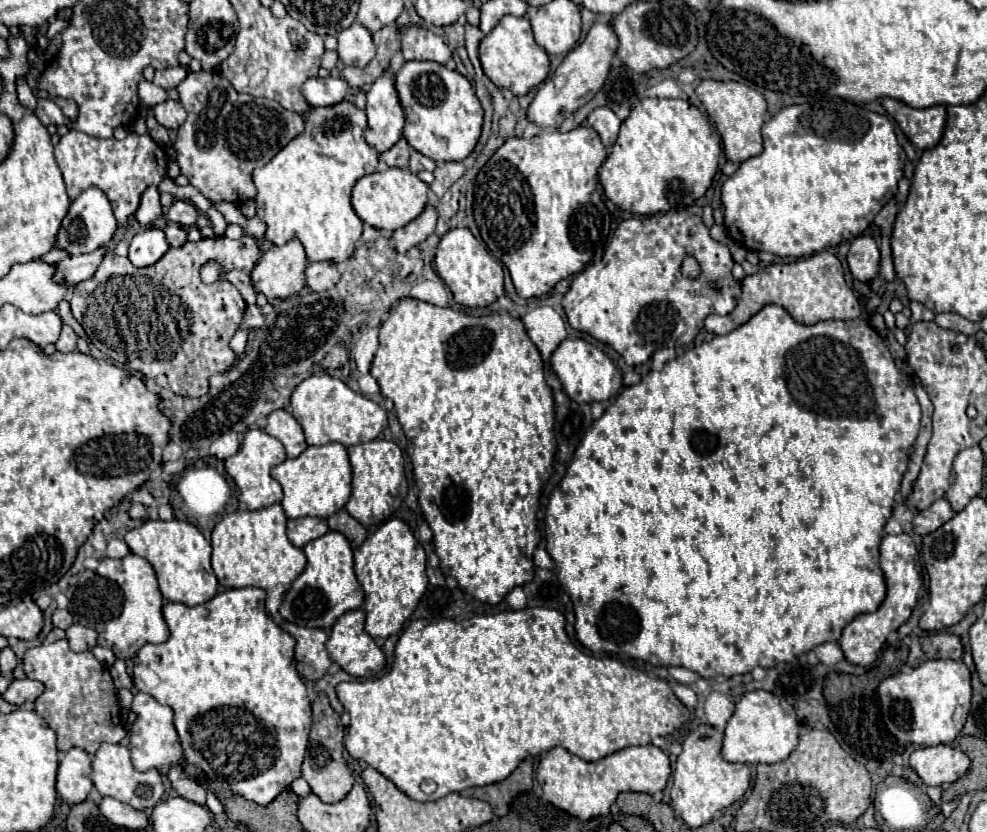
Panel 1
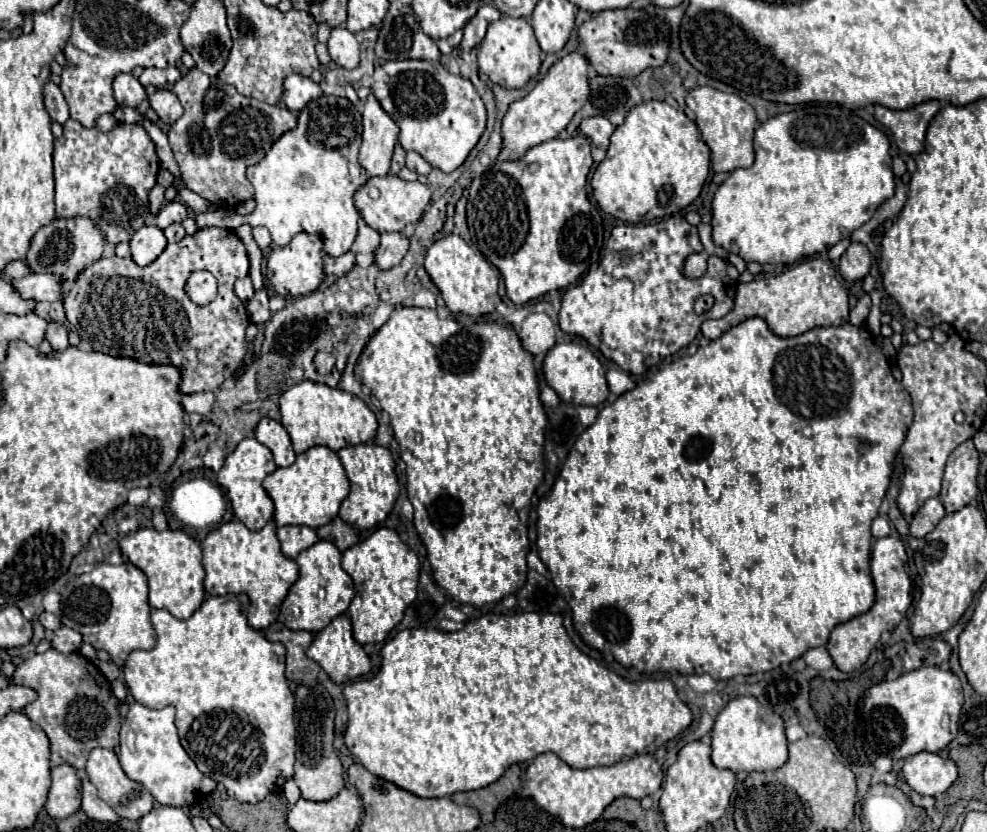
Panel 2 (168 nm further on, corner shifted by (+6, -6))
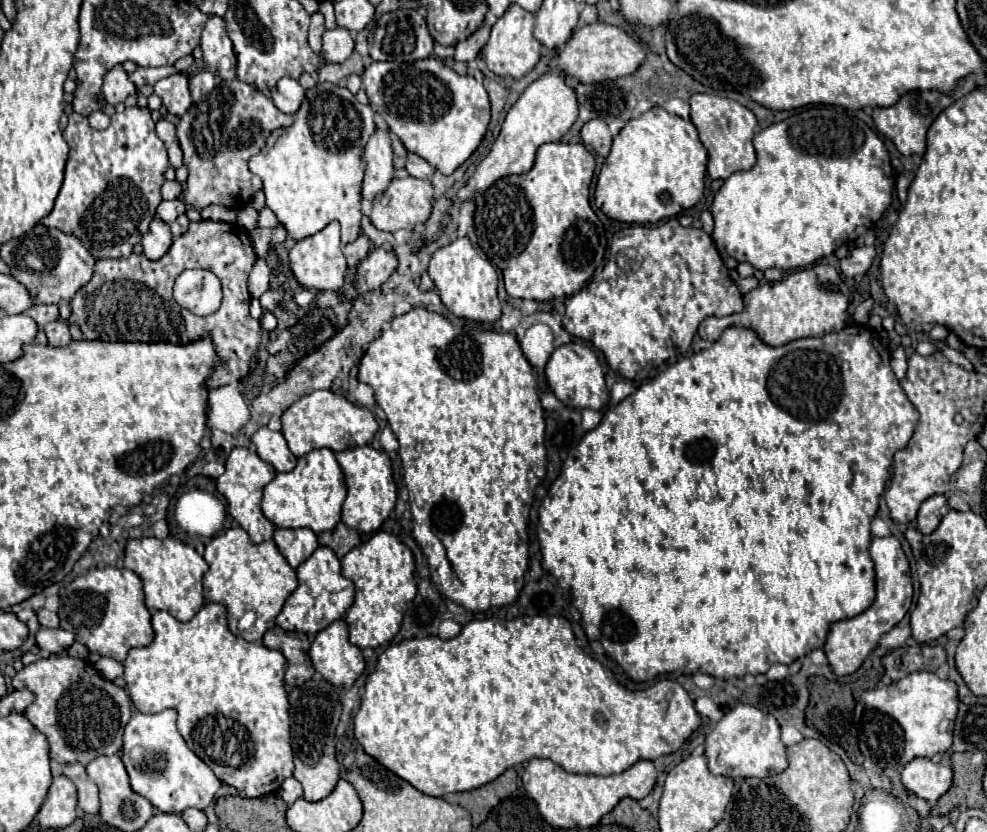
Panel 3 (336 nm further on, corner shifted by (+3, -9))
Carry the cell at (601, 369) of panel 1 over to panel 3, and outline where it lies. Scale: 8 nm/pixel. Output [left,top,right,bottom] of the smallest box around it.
[545,343,609,411]

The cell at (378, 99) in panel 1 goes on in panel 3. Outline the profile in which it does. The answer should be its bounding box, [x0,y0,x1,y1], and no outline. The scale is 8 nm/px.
[361,129,395,201]

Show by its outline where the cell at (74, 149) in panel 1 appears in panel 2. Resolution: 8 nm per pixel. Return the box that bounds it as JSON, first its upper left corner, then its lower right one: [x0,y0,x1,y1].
[54,118,160,242]

